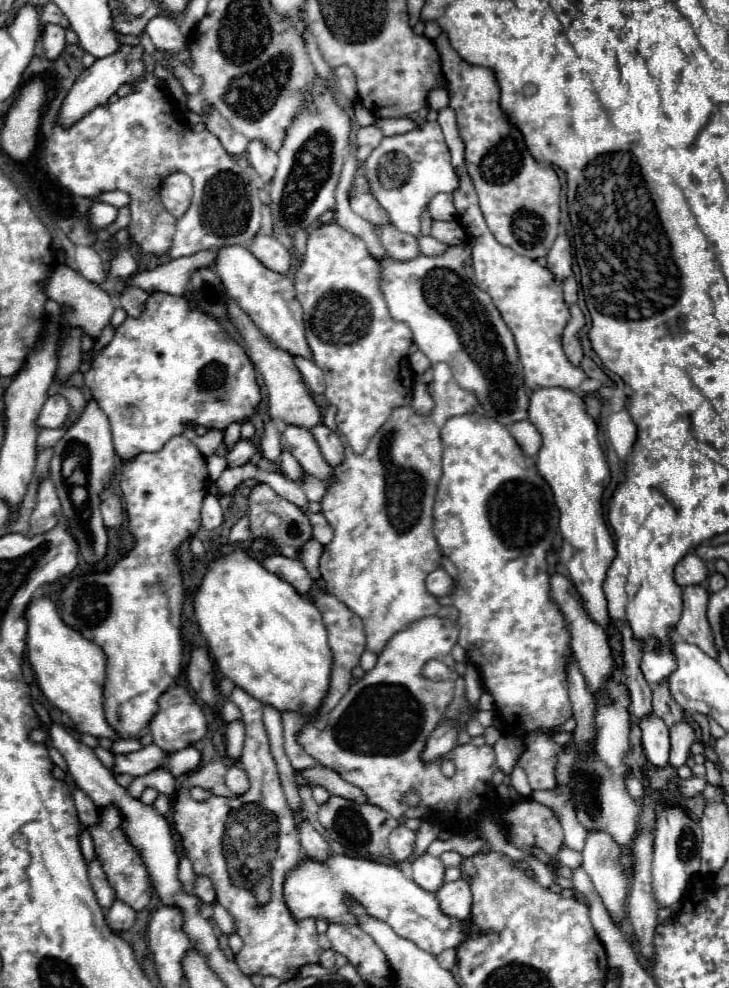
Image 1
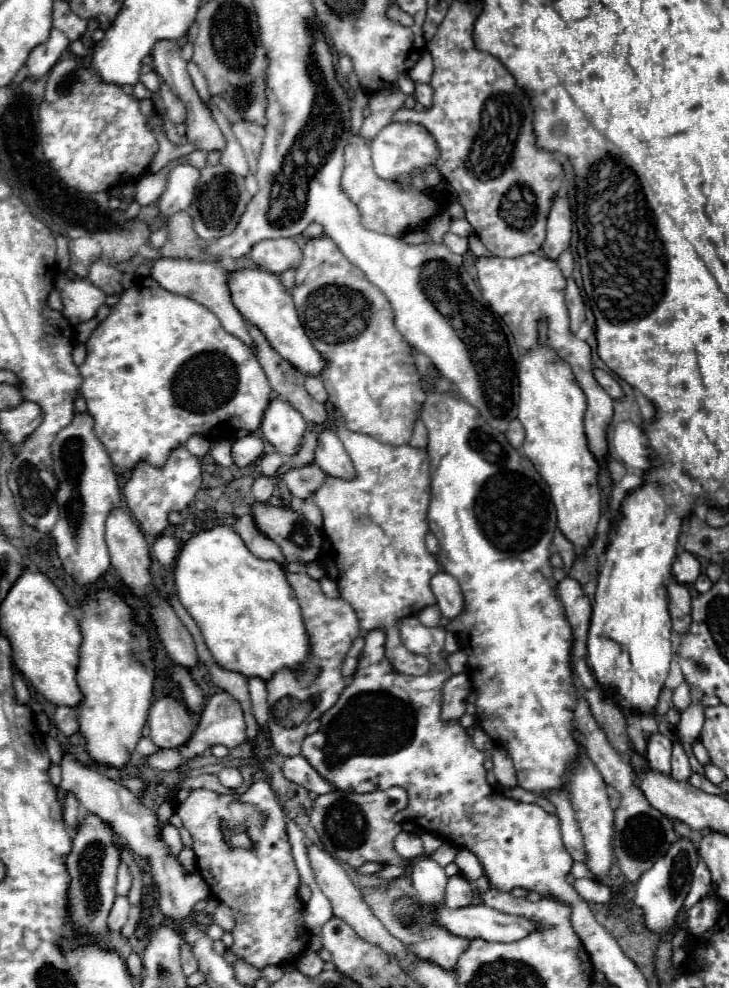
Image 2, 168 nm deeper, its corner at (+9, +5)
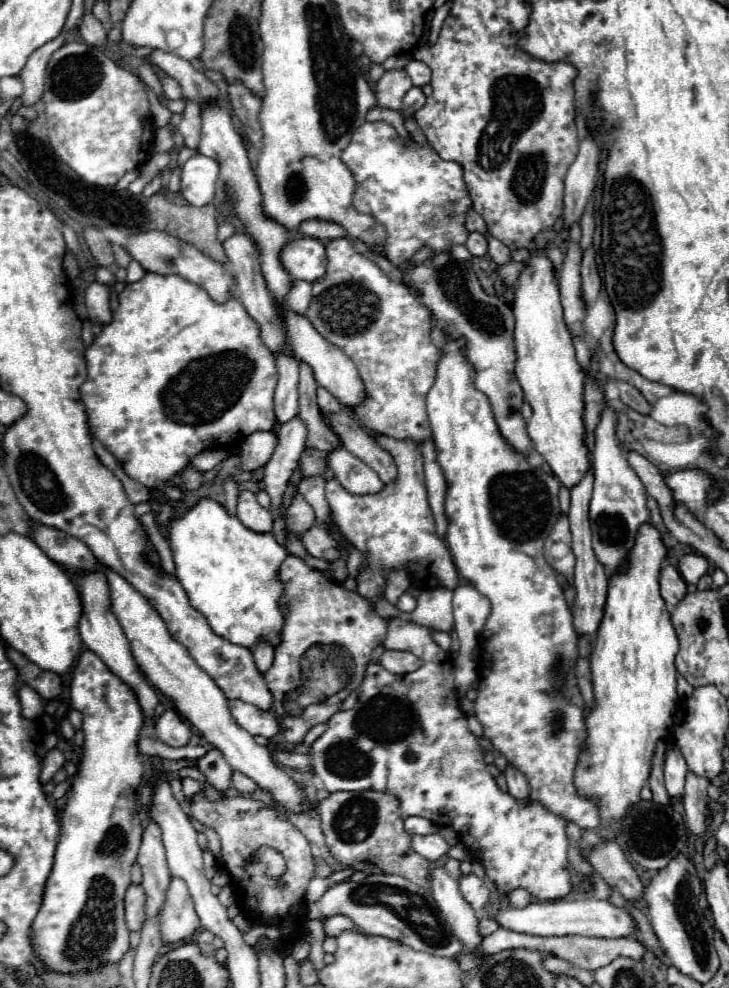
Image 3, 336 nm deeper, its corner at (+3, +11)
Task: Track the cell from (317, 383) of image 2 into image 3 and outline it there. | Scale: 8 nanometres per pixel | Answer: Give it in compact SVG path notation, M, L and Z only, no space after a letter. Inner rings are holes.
M319 387L317 389L317 401L319 401L319 407L323 411L323 415L327 413L333 413L333 411L341 411L341 403L335 399L335 395L331 395L325 387Z

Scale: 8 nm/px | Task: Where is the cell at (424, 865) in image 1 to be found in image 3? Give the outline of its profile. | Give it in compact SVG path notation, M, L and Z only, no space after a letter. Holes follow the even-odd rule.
M435 867L431 869L429 875L431 883L431 895L435 903L439 905L443 917L451 923L453 933L463 941L463 959L461 959L461 969L469 971L471 967L477 965L477 957L471 955L471 951L481 943L481 935L477 931L477 915L471 909L471 905L463 899L459 891L459 881L451 877L445 867Z

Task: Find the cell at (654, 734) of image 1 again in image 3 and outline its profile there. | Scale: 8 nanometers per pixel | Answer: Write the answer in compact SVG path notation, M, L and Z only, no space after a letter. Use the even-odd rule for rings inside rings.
M669 743L667 755L665 755L665 787L667 787L669 795L683 797L687 769L689 767L687 767L683 755L679 755L679 747L675 747L675 743Z

